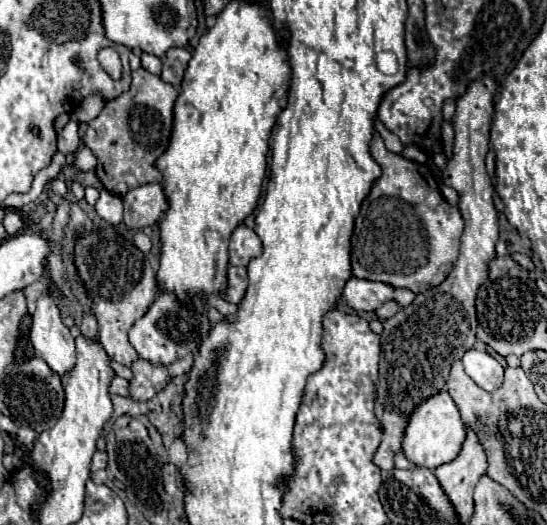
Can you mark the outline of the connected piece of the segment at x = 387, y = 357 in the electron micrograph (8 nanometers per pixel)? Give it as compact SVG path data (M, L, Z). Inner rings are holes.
M491 78L479 80L479 84L471 84L471 92L463 96L463 100L457 100L457 112L453 118L453 130L455 130L455 146L453 146L453 158L447 162L443 170L443 182L451 188L455 188L461 196L459 210L465 220L465 230L461 236L461 254L451 270L451 274L445 278L443 284L437 288L431 288L423 294L417 294L413 304L409 308L401 308L393 318L383 320L383 334L381 334L381 362L379 362L379 386L377 386L377 398L375 398L375 414L383 424L383 440L379 450L375 452L373 462L381 468L383 474L389 474L393 466L393 456L401 450L403 434L409 424L409 416L413 410L431 398L437 392L447 390L447 376L451 370L451 364L455 360L461 360L463 354L473 348L475 344L475 330L477 330L477 312L475 312L475 298L481 284L487 282L489 274L489 262L495 258L495 242L497 242L497 212L493 206L493 186L485 172L485 154L489 150L489 128L491 128L491 114L493 114L493 94L495 94L495 82Z

